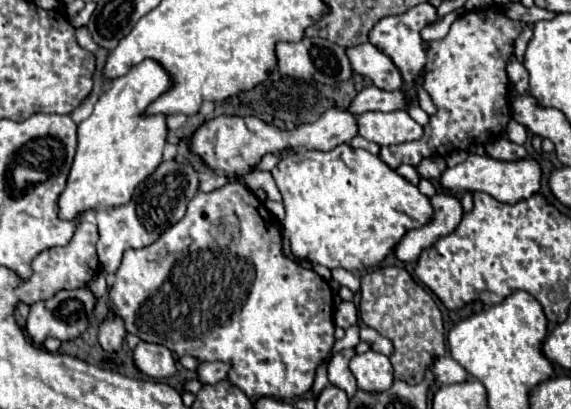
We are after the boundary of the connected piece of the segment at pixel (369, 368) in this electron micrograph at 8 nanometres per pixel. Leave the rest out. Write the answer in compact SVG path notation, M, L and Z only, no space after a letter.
M368 350L366 354L356 354L350 360L350 370L358 380L358 388L366 392L388 390L394 380L390 358L374 350Z

